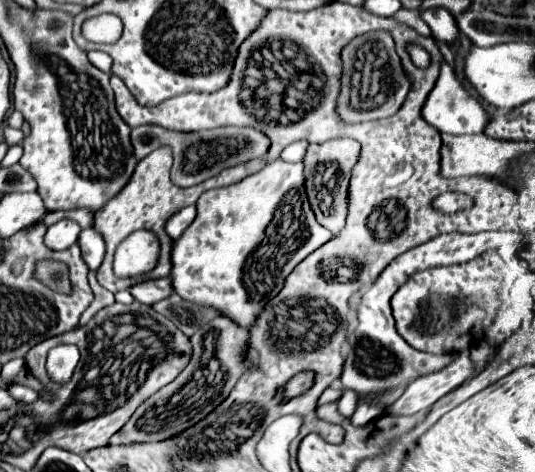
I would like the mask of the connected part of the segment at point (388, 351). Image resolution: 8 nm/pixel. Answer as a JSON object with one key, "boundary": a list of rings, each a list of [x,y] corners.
{"boundary":[[[479,232],[479,234],[439,234],[437,238],[431,238],[425,244],[419,244],[417,248],[411,248],[397,256],[389,266],[383,270],[383,274],[377,276],[373,286],[365,292],[361,304],[357,306],[357,328],[353,334],[347,336],[343,350],[345,350],[345,364],[341,382],[343,388],[355,390],[357,394],[369,394],[369,392],[381,392],[381,396],[375,400],[379,406],[389,406],[393,400],[401,396],[401,392],[411,384],[415,378],[441,370],[453,360],[453,354],[433,356],[419,352],[411,348],[395,330],[395,320],[391,316],[389,300],[399,290],[401,282],[405,282],[411,274],[433,268],[433,266],[453,266],[453,264],[465,264],[473,258],[477,258],[481,252],[487,252],[495,248],[499,242],[503,242],[503,232]]]}

